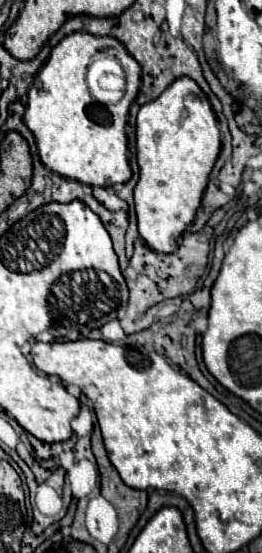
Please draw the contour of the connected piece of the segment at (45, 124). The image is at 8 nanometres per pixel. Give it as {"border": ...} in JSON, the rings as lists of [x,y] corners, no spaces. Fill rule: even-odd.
{"border":[[[85,31],[67,35],[53,47],[51,57],[39,71],[35,85],[29,91],[29,103],[25,111],[25,123],[37,139],[37,149],[43,165],[67,179],[91,187],[113,187],[131,179],[131,167],[127,159],[127,115],[137,97],[141,83],[139,63],[125,51],[125,47],[113,37],[95,37]],[[95,53],[107,53],[117,57],[127,73],[127,93],[115,105],[97,103],[87,89],[85,69]]]}

